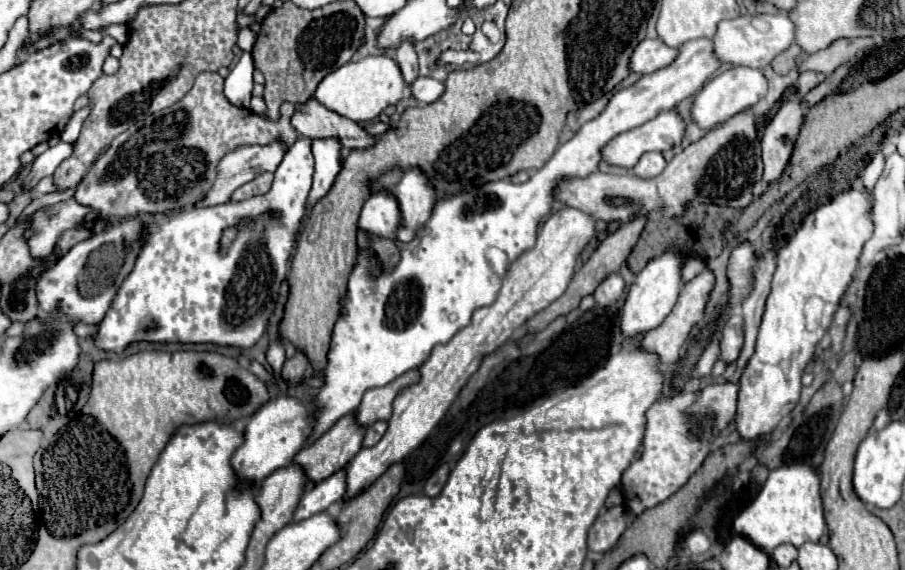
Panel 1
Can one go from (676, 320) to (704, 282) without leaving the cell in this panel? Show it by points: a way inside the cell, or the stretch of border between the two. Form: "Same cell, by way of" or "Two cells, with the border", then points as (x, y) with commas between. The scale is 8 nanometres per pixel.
Same cell, by way of (685, 301)

